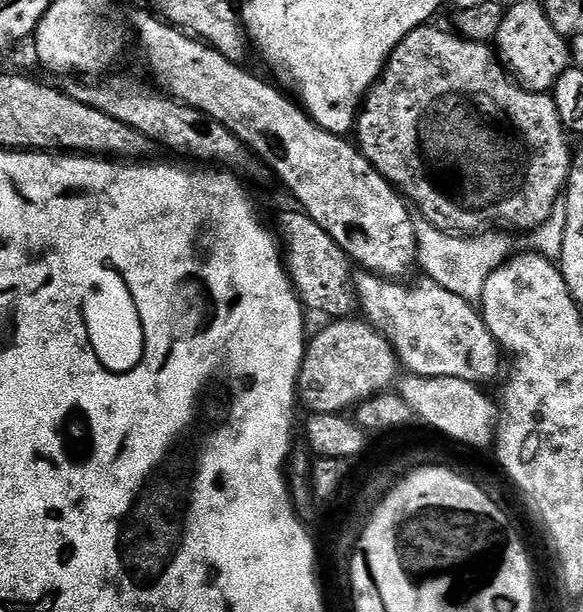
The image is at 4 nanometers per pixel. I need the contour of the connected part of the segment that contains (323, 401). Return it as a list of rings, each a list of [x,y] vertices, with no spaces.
[[[336,318],[325,324],[328,325],[313,340],[311,337],[307,341],[304,365],[300,367],[298,400],[303,407],[305,404],[309,408],[307,410],[309,413],[347,413],[363,403],[364,400],[380,393],[387,393],[397,383],[398,375],[396,376],[396,371],[401,371],[402,365],[396,355],[396,349],[392,347],[388,337],[379,328],[363,318]]]

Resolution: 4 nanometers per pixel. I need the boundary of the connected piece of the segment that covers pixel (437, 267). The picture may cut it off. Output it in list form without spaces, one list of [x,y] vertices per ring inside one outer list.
[[[417,217],[415,226],[415,238],[417,248],[417,265],[423,268],[423,275],[432,280],[436,285],[442,286],[452,294],[462,297],[473,304],[479,303],[485,295],[484,288],[488,277],[492,272],[496,273],[514,256],[521,248],[520,240],[515,233],[498,228],[490,228],[481,231],[477,238],[476,246],[469,246],[462,241],[459,235],[444,232],[434,227],[423,217]]]

